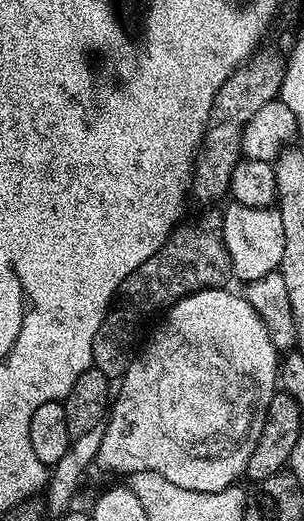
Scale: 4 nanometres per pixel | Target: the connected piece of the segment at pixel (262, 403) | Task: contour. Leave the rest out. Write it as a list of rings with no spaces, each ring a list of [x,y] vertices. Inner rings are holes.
[[[223,287],[205,288],[203,291],[195,291],[176,300],[165,311],[159,328],[151,335],[151,340],[143,347],[139,356],[132,358],[127,365],[127,372],[123,374],[121,382],[113,395],[113,402],[109,407],[109,414],[105,422],[105,438],[101,441],[101,449],[97,449],[97,457],[94,462],[101,465],[107,471],[116,471],[123,477],[130,477],[138,471],[152,471],[161,473],[165,481],[173,481],[173,485],[181,485],[181,489],[193,489],[197,493],[217,493],[221,489],[232,486],[238,475],[242,476],[247,470],[249,457],[253,457],[253,449],[257,449],[257,441],[263,432],[263,426],[269,422],[271,410],[271,398],[276,393],[279,377],[280,352],[275,350],[273,341],[269,337],[267,327],[261,321],[261,317],[249,305],[249,301],[242,294],[234,295]]]

